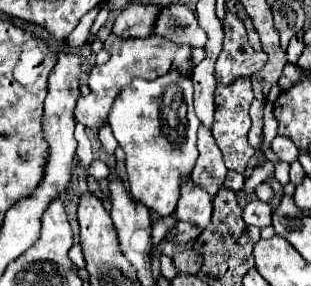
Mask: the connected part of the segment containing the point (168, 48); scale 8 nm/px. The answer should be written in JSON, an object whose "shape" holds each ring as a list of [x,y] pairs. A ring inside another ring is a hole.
{"shape":[[[111,33],[105,41],[105,49],[111,53],[111,59],[105,65],[95,65],[89,77],[89,89],[91,93],[85,97],[79,97],[77,107],[75,107],[75,119],[83,123],[91,133],[99,133],[101,127],[107,125],[109,109],[113,101],[117,99],[117,93],[125,85],[131,83],[131,79],[141,77],[141,79],[155,79],[157,75],[167,75],[169,71],[179,71],[183,77],[189,77],[193,69],[191,61],[191,51],[193,47],[189,45],[173,45],[173,41],[165,41],[163,37],[151,35],[145,39],[123,39]]]}

